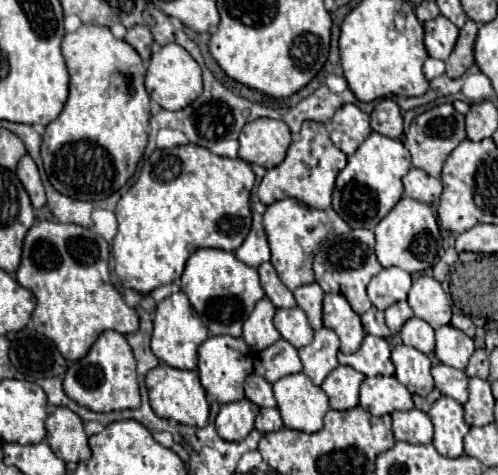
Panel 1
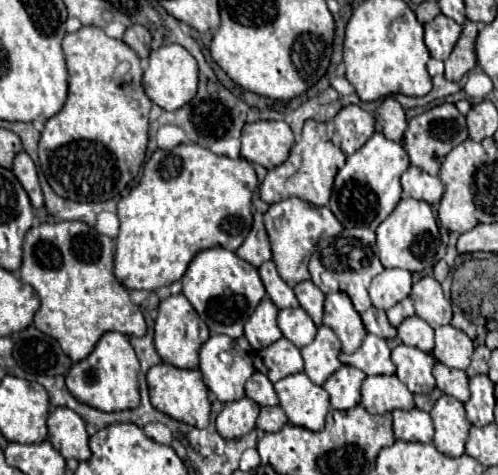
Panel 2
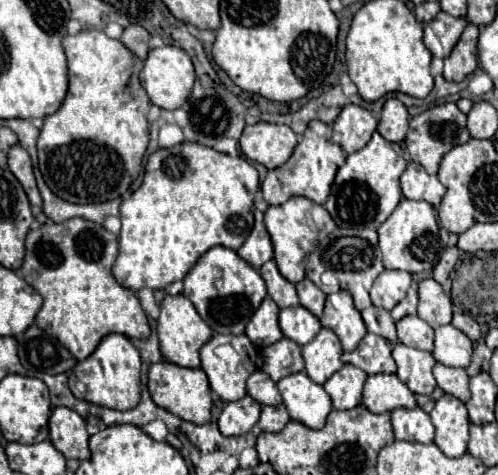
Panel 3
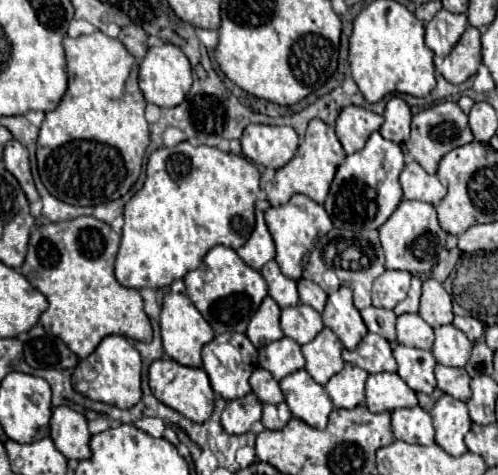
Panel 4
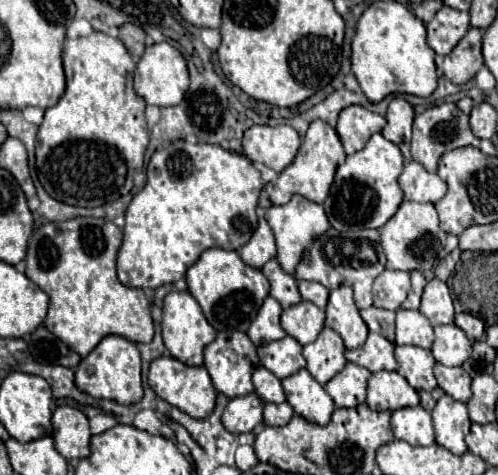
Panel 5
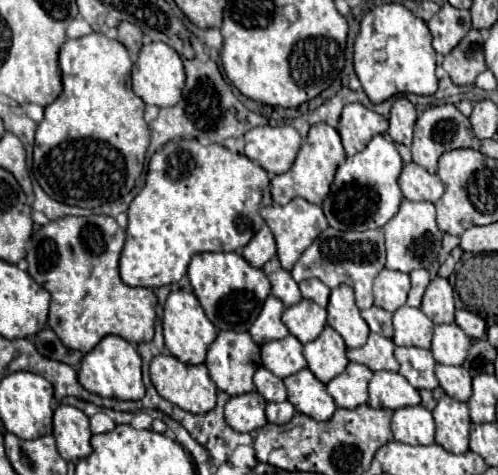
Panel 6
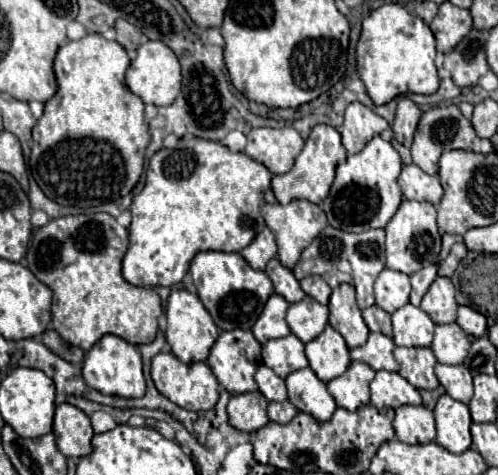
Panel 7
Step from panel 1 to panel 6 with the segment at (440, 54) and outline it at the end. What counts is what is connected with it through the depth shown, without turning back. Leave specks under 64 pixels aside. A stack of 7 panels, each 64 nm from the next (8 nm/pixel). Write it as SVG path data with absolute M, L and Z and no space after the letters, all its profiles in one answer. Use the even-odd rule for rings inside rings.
M444 2L438 14L428 22L428 28L432 32L434 50L438 54L448 54L472 28L470 12Z

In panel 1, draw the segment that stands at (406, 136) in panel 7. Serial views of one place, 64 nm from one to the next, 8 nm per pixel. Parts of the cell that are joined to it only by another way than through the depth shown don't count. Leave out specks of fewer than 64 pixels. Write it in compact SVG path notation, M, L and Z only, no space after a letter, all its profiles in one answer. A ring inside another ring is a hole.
M390 98L380 100L370 116L372 116L372 130L374 132L384 134L384 136L394 138L394 140L402 138L404 120L400 114L400 106L394 100L390 100Z

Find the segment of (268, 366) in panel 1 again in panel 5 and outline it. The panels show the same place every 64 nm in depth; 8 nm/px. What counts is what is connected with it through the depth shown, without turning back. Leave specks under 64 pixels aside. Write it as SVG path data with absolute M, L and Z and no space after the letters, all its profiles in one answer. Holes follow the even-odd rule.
M292 336L262 344L258 348L258 356L260 356L260 364L280 380L296 374L306 366L306 360L302 356L302 346Z

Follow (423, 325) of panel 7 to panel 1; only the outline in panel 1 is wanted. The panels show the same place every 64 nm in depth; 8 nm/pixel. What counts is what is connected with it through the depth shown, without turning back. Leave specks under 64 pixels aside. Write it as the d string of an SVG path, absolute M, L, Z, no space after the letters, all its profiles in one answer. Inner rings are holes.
M420 318L406 320L404 328L400 330L400 338L406 346L418 348L424 354L430 354L434 350L434 328L430 324L424 324Z

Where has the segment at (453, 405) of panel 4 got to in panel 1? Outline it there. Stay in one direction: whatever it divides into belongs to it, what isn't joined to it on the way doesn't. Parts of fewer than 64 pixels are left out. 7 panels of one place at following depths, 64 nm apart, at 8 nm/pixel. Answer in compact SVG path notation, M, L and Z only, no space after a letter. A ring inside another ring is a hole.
M440 396L430 412L434 424L434 448L448 458L458 458L464 454L464 436L468 434L470 426L464 420L464 408L450 396Z

